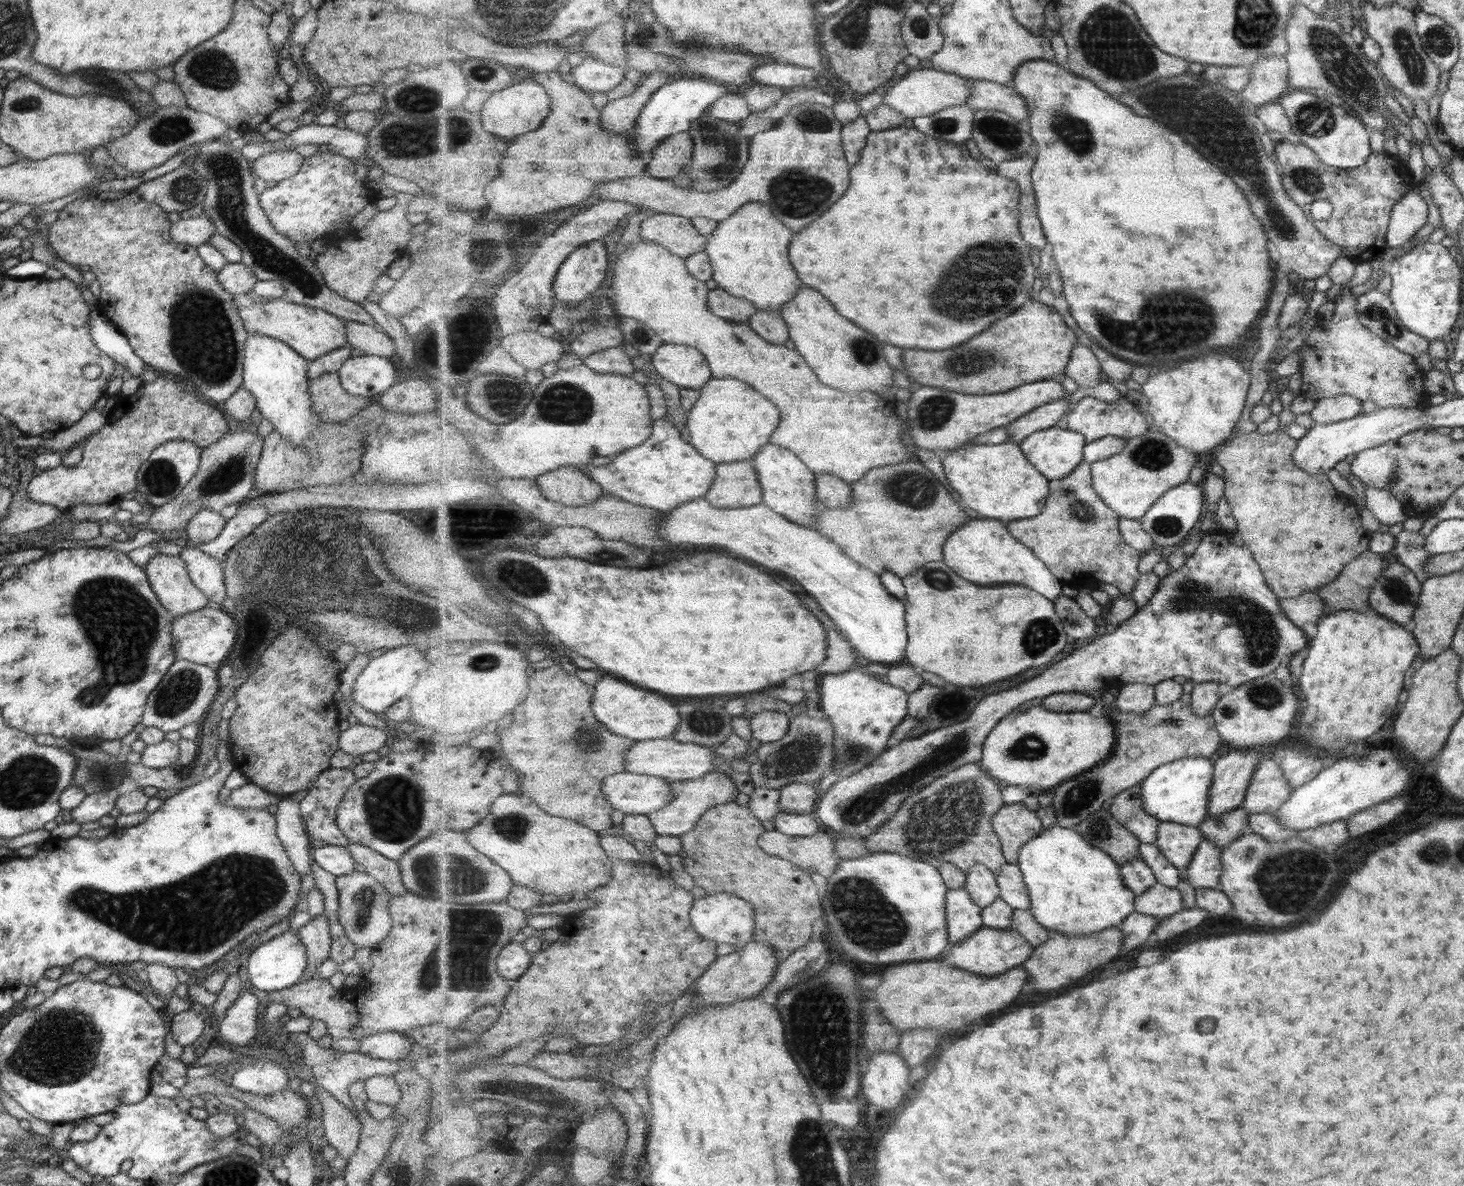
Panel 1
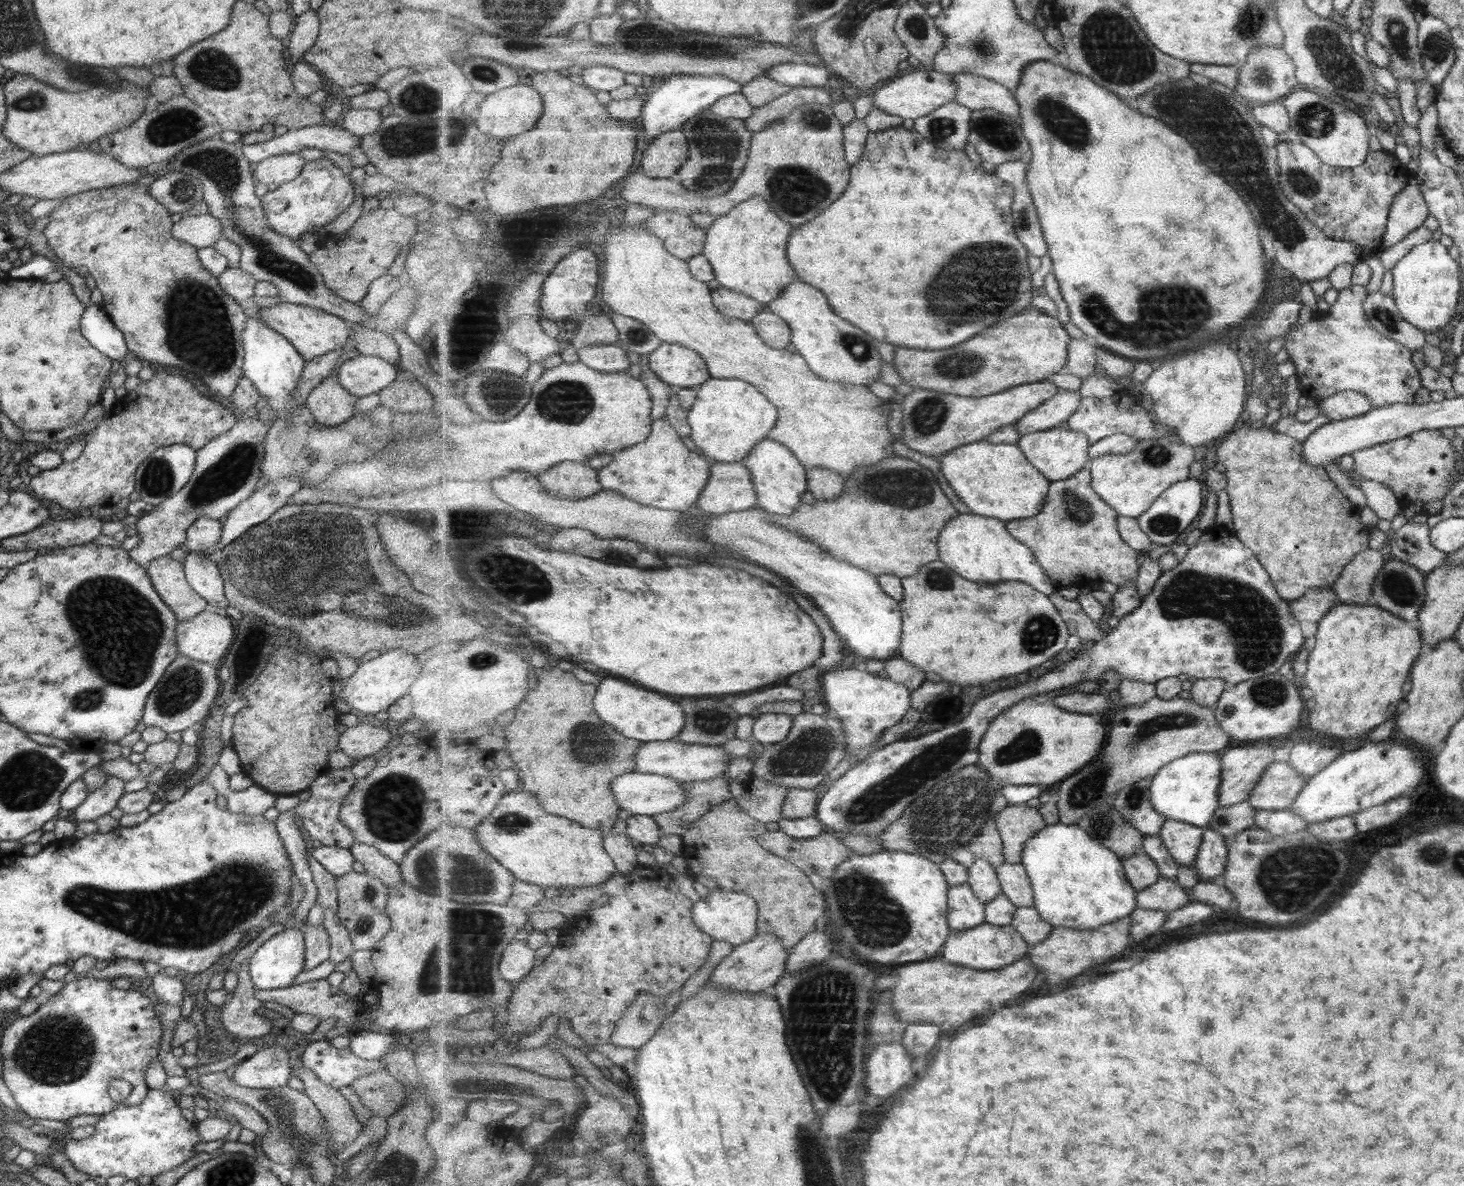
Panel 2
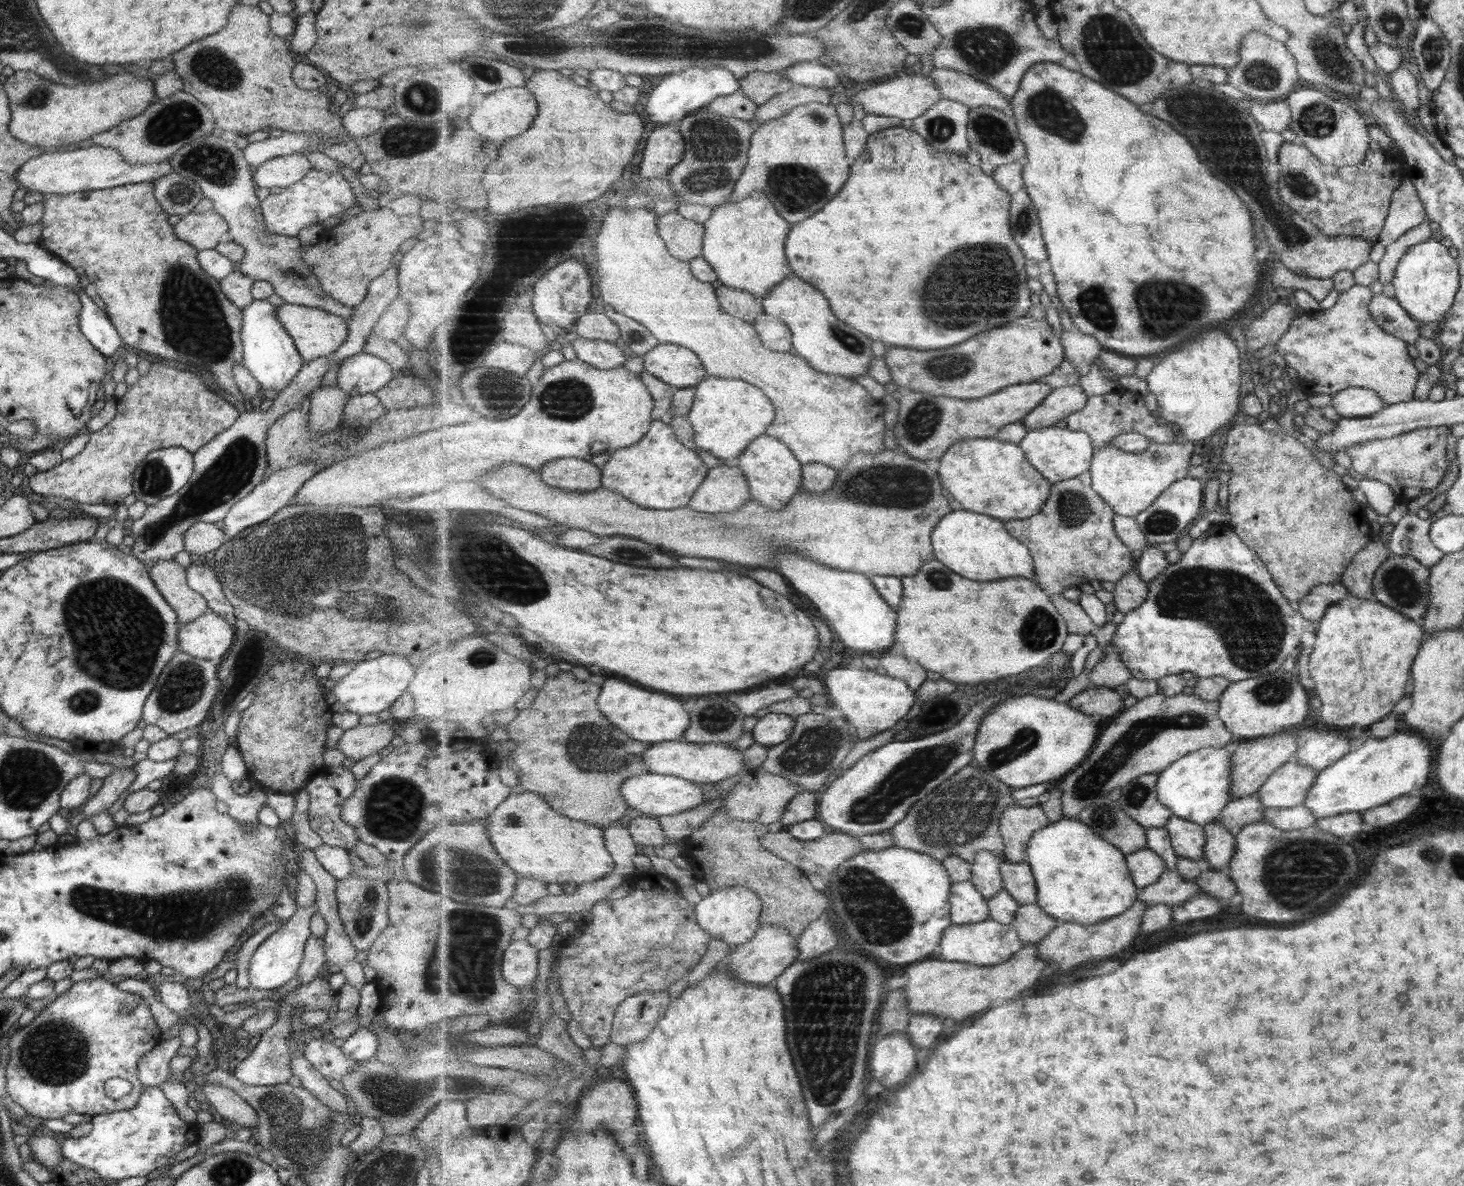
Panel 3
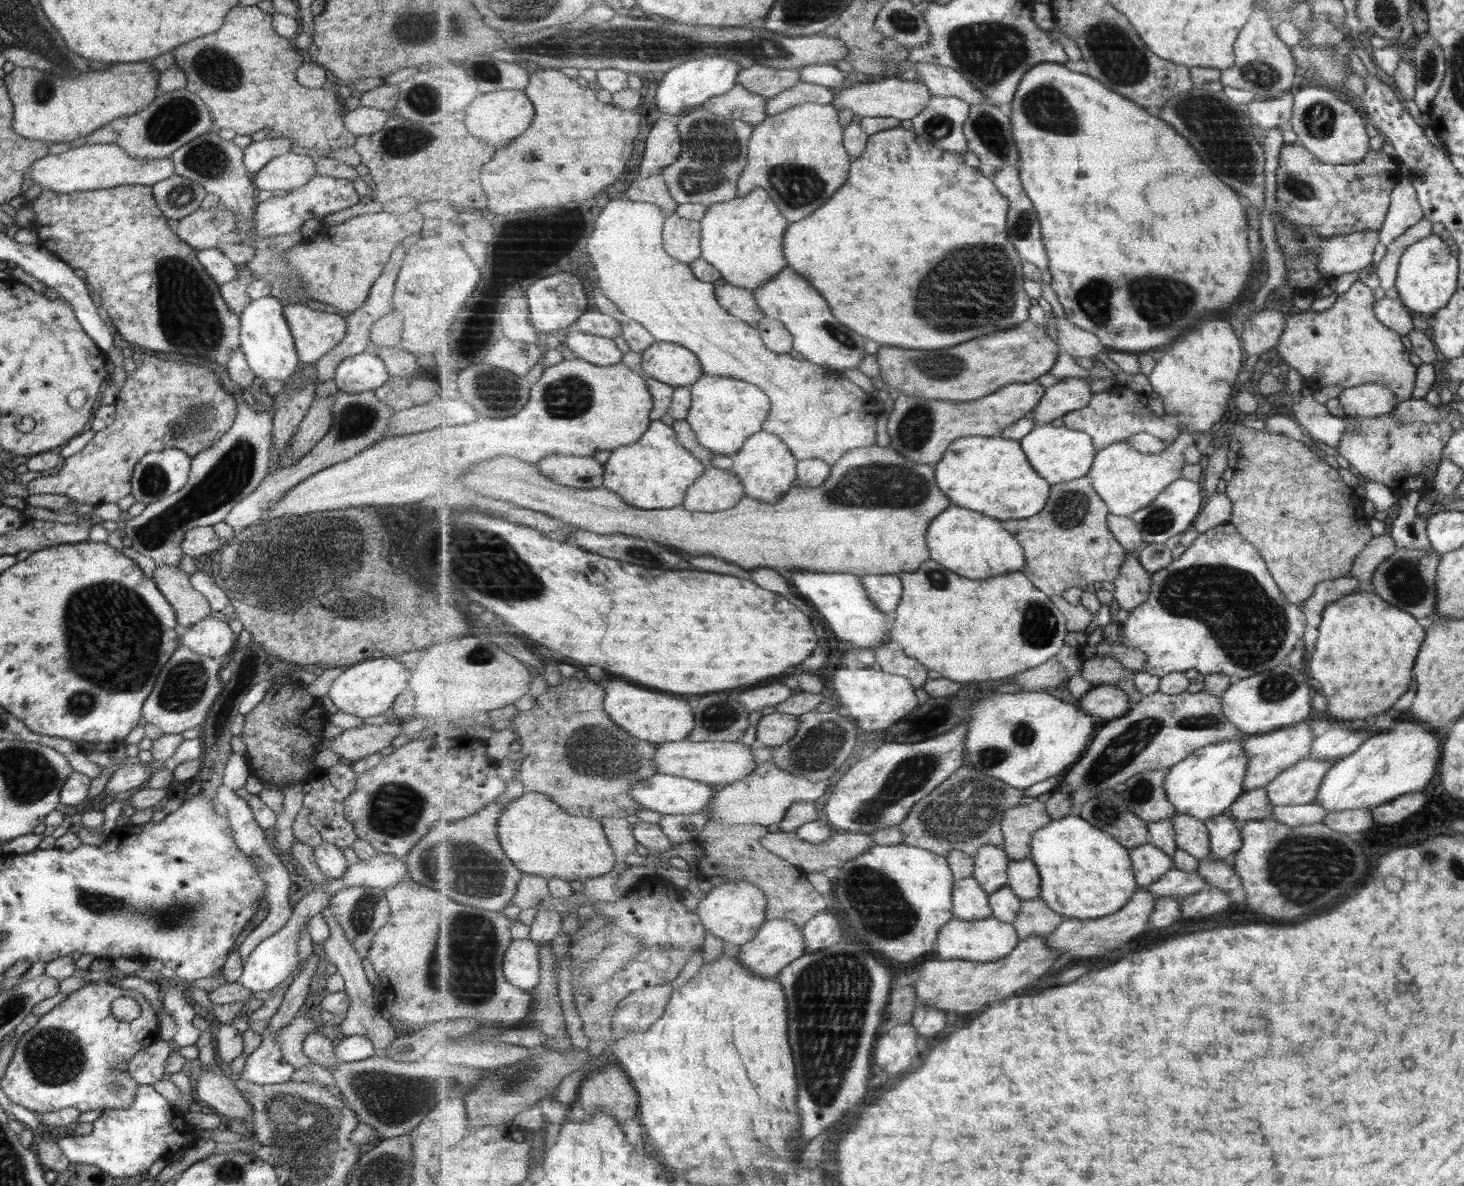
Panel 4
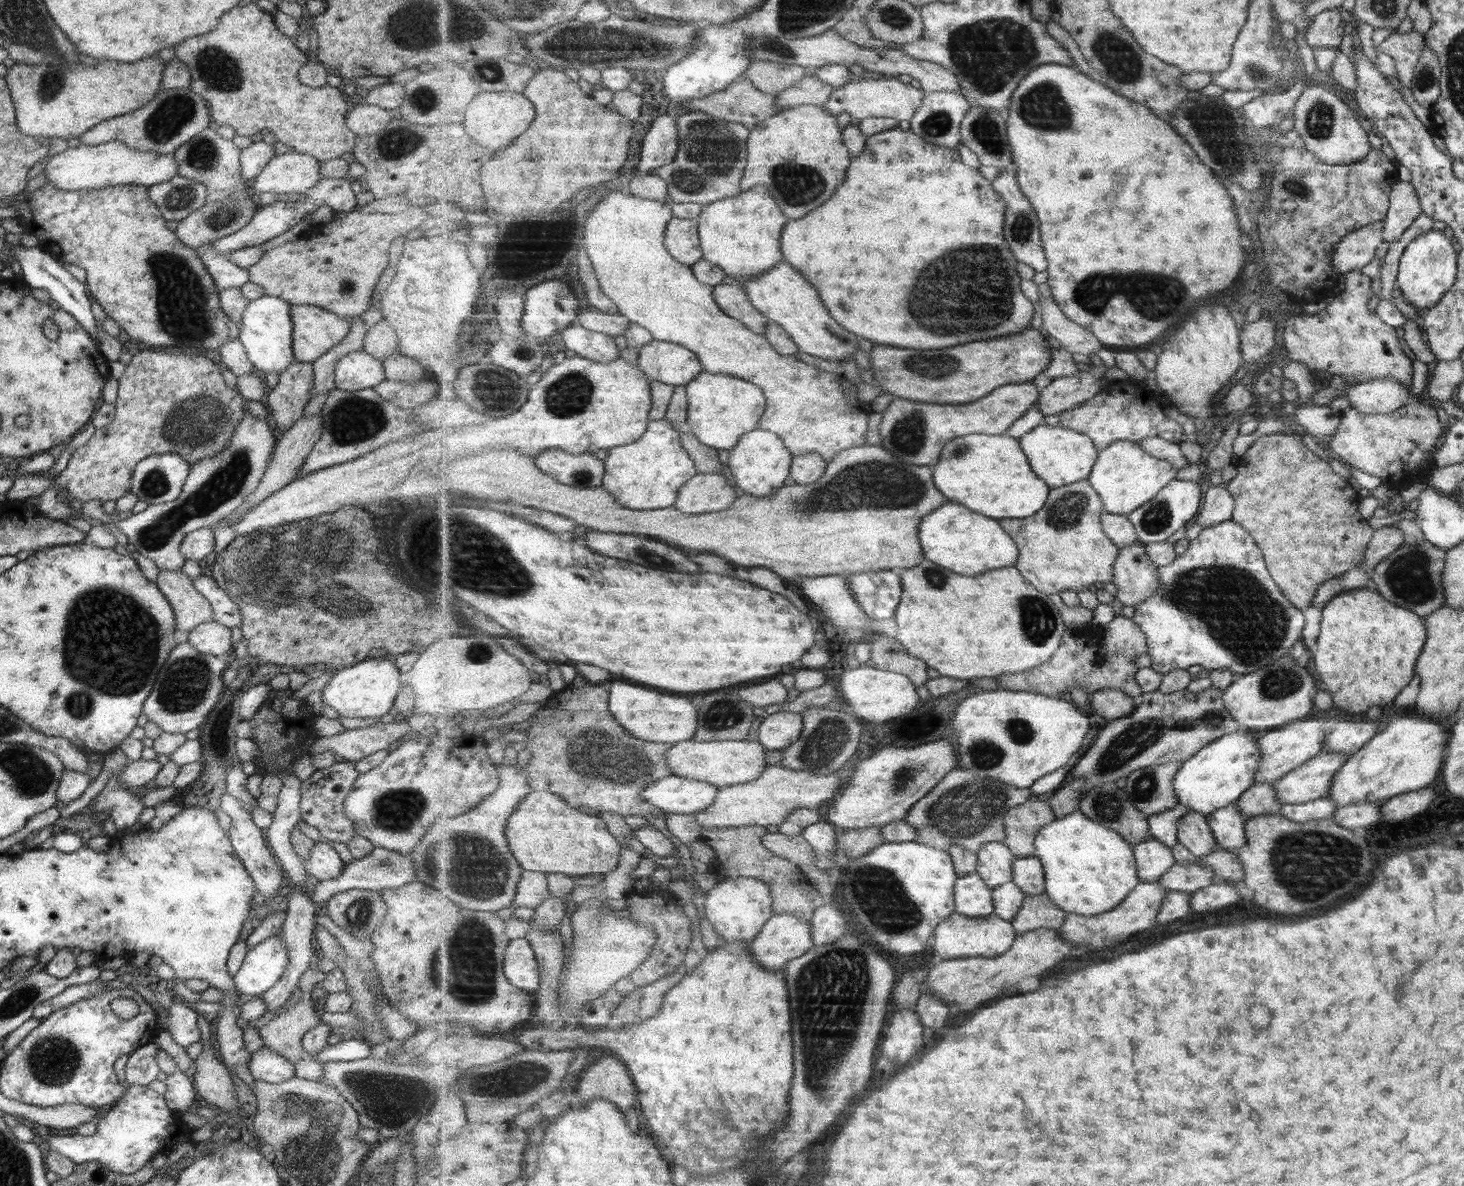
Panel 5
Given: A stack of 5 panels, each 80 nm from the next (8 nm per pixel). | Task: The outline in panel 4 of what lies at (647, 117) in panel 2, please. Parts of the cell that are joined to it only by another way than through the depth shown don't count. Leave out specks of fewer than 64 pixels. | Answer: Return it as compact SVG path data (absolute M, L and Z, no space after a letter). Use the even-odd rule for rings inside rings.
M714 54L685 62L665 73L656 92L656 106L660 108L662 115L677 117L685 108L703 107L704 102L710 98L729 93L738 84L741 70L743 67L739 63Z

